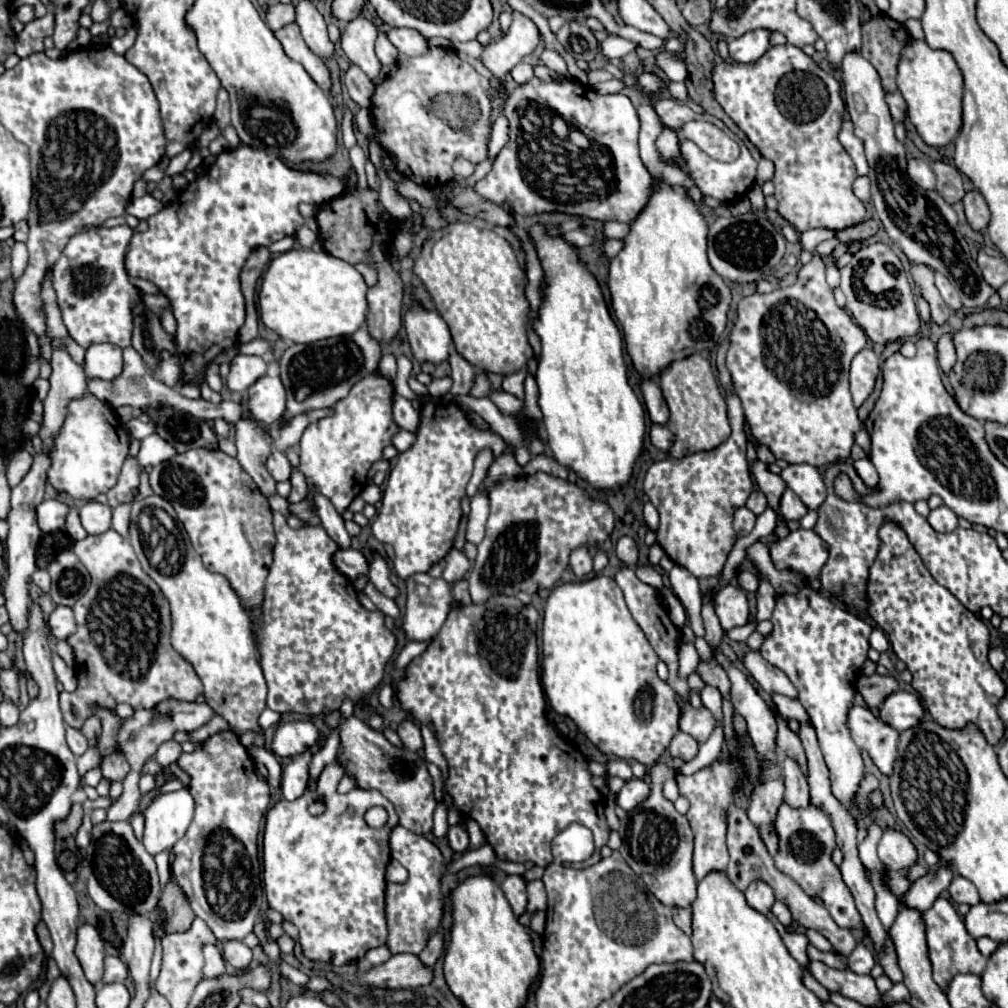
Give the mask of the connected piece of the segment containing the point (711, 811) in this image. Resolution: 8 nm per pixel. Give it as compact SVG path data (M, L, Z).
M719 757L718 761L715 761L712 767L708 767L708 769L700 769L700 771L696 771L696 773L694 773L694 775L690 775L690 777L686 777L686 775L678 775L678 777L676 777L676 781L678 781L678 787L680 787L680 795L684 795L684 797L688 797L688 801L690 801L690 811L686 813L686 817L688 817L688 821L690 821L690 827L692 827L692 831L694 831L694 875L696 875L696 879L702 879L704 875L708 875L708 871L724 871L724 869L726 869L726 865L728 865L728 849L726 849L726 843L724 843L724 831L726 831L726 823L724 823L724 811L728 811L728 803L732 803L732 799L734 799L734 789L735 790L738 789L736 788L736 763L740 763L740 767L742 767L742 775L738 777L741 778L743 775L745 775L744 765L742 764L742 762L734 758L732 759L730 757L723 760L721 757Z

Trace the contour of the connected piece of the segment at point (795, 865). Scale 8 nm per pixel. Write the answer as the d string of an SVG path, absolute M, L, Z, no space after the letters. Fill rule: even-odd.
M782 801L774 819L774 833L778 835L778 853L774 855L776 867L790 875L810 897L820 899L832 919L842 929L862 931L862 917L856 909L854 897L842 881L840 867L832 861L832 851L836 849L836 835L824 811L820 811L816 805L790 807L786 801Z

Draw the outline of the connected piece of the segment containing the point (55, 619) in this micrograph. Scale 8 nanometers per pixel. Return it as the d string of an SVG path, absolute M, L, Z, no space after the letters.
M56 607L48 619L48 627L56 639L68 639L76 631L76 621L74 621L72 609Z

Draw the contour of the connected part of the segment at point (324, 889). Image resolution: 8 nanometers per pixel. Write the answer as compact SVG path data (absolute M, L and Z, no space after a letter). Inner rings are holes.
M338 763L324 767L318 777L316 791L306 791L296 801L280 801L266 815L264 829L264 889L272 909L280 911L282 917L294 923L300 931L300 943L304 955L314 961L326 961L332 965L344 965L364 957L372 947L386 943L386 919L384 919L384 887L386 887L386 865L390 863L388 835L398 823L386 823L380 829L372 829L364 821L364 813L370 807L384 807L390 817L394 815L392 803L380 795L380 791L360 791L358 787L346 795L336 793L338 781L344 769ZM320 799L324 813L312 815L308 807Z

